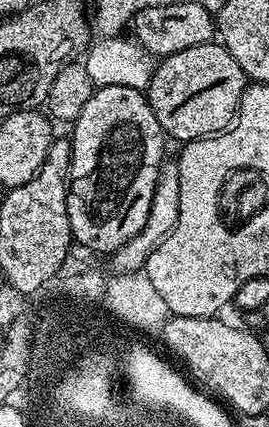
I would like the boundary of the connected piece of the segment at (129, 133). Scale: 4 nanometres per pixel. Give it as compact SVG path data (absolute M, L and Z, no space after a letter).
M96 87L91 100L87 100L83 112L79 112L76 122L72 123L71 130L73 155L67 192L69 222L125 222L127 234L134 238L141 233L143 224L147 224L157 177L166 157L167 135L159 120L155 120L155 112L151 112L148 97L131 87Z

